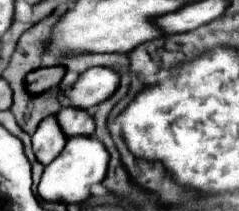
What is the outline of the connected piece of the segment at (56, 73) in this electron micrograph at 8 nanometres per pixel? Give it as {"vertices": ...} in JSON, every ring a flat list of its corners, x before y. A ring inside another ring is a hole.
{"vertices":[[53,65,53,67,41,67,37,71,31,71,25,79,27,83,27,89,31,95,39,95,39,93,45,93,53,87,57,87,61,83,65,75,65,67,63,65]]}

